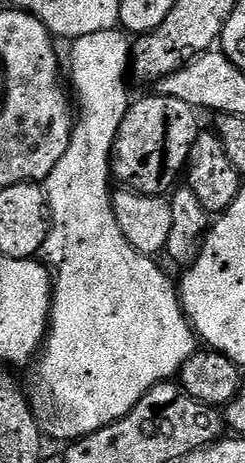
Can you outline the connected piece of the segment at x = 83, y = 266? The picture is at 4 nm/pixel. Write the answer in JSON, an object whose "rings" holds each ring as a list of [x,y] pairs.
{"rings":[[[120,27],[108,29],[107,31],[94,31],[92,35],[83,35],[79,39],[75,39],[68,48],[69,65],[67,61],[67,77],[68,80],[69,77],[73,80],[74,90],[72,89],[72,92],[75,94],[75,105],[79,110],[79,116],[73,126],[71,143],[67,147],[67,151],[63,151],[63,159],[59,159],[59,163],[55,163],[51,175],[46,177],[43,182],[45,200],[49,202],[51,224],[47,239],[41,248],[40,256],[46,266],[54,267],[53,265],[57,265],[57,273],[55,269],[55,276],[53,277],[53,306],[49,308],[49,331],[45,344],[40,350],[39,360],[36,362],[36,365],[38,364],[37,385],[41,388],[42,395],[45,396],[45,402],[42,403],[41,409],[39,405],[41,432],[46,438],[54,437],[55,440],[61,441],[57,443],[78,441],[81,437],[91,435],[105,425],[110,425],[113,421],[123,419],[139,403],[139,399],[143,399],[143,395],[147,391],[151,391],[151,387],[155,387],[160,381],[176,378],[187,363],[187,359],[191,359],[191,355],[198,352],[199,349],[199,338],[194,333],[193,325],[181,307],[178,286],[174,282],[173,285],[169,282],[168,275],[156,265],[158,262],[154,258],[147,256],[146,253],[135,251],[135,247],[131,247],[131,243],[127,243],[127,235],[123,235],[123,231],[119,231],[119,223],[115,219],[115,211],[113,210],[113,193],[111,188],[109,189],[113,148],[115,147],[115,139],[117,138],[119,127],[123,123],[131,104],[129,89],[125,86],[125,76],[128,78],[131,73],[130,34]]]}

